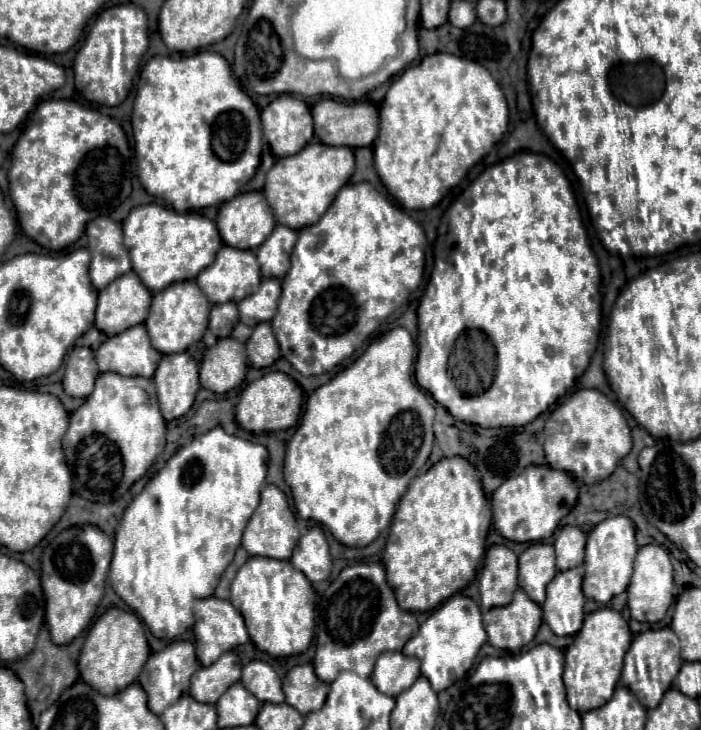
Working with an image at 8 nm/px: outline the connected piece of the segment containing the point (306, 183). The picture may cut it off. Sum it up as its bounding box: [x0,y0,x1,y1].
[264,142,354,230]

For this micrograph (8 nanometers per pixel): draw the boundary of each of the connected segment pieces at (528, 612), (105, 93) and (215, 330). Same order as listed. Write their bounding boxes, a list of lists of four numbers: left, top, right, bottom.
[[484,590,542,650],[74,4,148,106],[208,302,238,338]]

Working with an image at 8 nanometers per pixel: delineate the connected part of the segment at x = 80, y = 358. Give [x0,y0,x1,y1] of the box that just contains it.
[64,346,98,398]

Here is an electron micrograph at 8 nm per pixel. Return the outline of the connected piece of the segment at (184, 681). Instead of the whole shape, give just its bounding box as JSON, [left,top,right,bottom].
[140,642,198,714]

